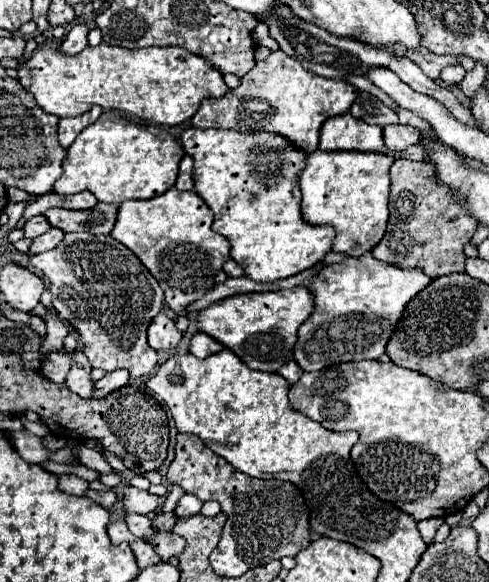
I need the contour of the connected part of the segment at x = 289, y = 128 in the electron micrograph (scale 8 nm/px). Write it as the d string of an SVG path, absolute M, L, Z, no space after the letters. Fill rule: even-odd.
M276 50L270 52L266 60L256 62L256 66L242 78L242 84L230 90L224 98L204 100L190 124L192 128L228 128L236 132L266 130L284 136L294 148L312 154L318 148L320 126L332 116L346 114L356 96L356 86L316 76L314 72L304 70L298 60Z

